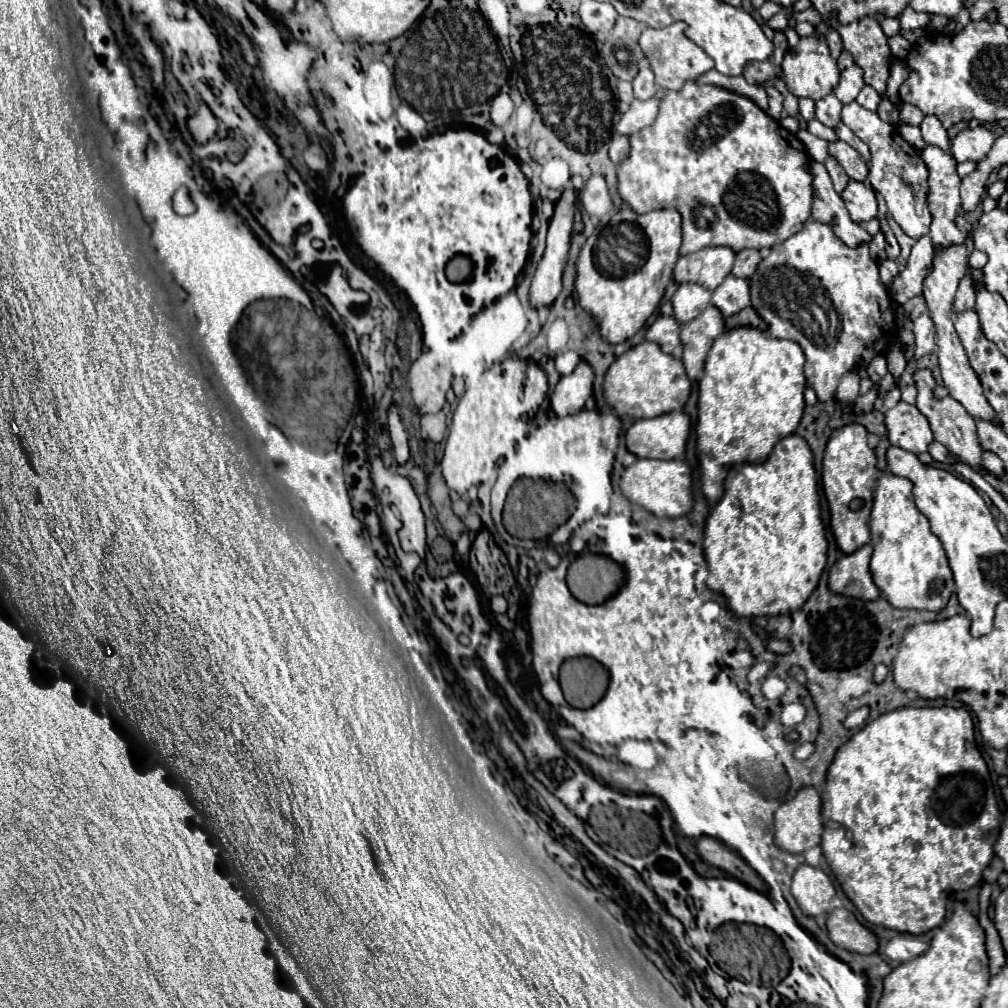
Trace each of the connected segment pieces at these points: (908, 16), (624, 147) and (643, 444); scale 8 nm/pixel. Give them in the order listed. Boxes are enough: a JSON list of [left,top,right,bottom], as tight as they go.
[[899,7,929,31],[609,135,629,163],[625,411,691,459]]

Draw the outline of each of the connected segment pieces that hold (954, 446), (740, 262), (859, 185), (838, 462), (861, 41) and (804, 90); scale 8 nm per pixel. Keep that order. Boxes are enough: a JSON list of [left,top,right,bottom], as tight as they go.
[[915,369,985,471],[731,249,761,279],[841,179,877,223],[823,423,877,555],[829,15,891,93],[783,21,839,99]]

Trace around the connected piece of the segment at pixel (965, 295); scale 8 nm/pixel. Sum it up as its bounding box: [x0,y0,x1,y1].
[953,275,975,313]

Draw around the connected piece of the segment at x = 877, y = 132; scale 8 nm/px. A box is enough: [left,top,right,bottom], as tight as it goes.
[841,103,931,239]

